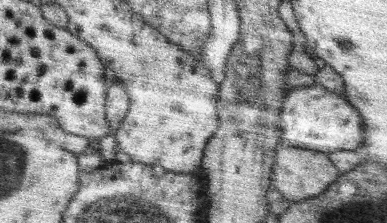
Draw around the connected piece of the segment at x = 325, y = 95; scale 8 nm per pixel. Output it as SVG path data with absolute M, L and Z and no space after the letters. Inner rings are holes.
M319 84L299 87L290 90L287 94L280 111L281 133L283 133L279 135L281 147L295 145L326 153L333 165L343 174L362 163L353 149L361 147L365 141L363 118L353 105L345 101L343 94L331 92ZM339 149L349 149L349 151L339 151Z

